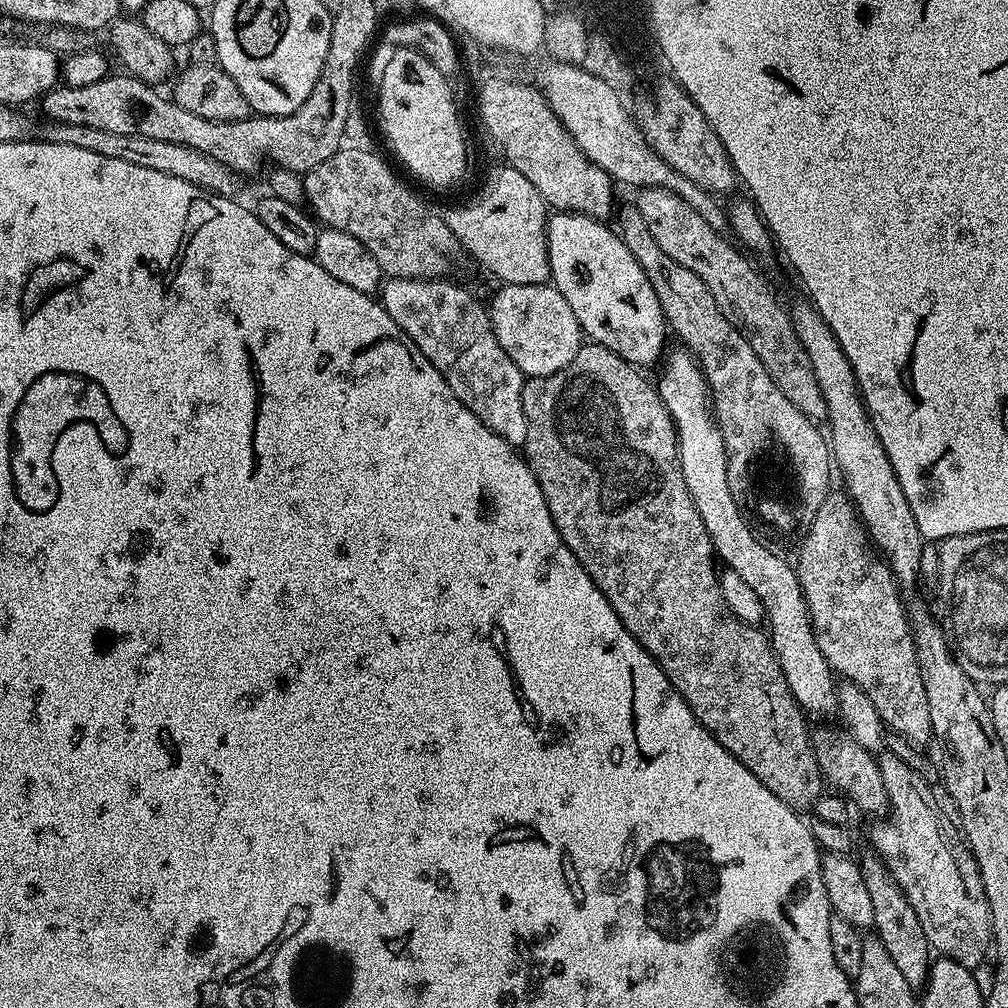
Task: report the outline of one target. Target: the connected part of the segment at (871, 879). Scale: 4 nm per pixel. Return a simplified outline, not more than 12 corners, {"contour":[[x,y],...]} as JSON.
{"contour":[[879,856],[859,865],[872,928],[913,990],[928,982],[930,945]]}

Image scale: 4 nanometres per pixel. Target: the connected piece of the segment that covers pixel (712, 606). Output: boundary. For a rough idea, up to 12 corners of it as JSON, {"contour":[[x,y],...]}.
{"contour":[[585,343],[525,379],[550,518],[705,730],[825,791],[769,637],[724,604],[676,427]]}

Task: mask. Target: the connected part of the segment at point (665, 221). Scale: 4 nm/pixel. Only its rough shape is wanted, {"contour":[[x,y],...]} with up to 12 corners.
{"contour":[[642,188],[654,242],[694,270],[778,390],[828,415],[789,309],[694,206]]}

